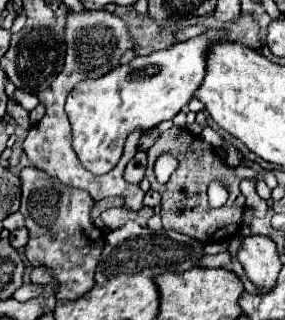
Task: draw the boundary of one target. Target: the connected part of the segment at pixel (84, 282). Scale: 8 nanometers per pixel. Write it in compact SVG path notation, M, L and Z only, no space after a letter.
M34 166L22 168L20 180L22 180L20 212L24 214L26 228L30 232L26 256L34 266L44 264L54 272L56 280L60 282L56 298L74 300L94 286L94 270L98 264L98 254L102 250L104 234L90 222L90 210L94 200L88 192L70 188L58 182L58 178L52 178L50 174Z

